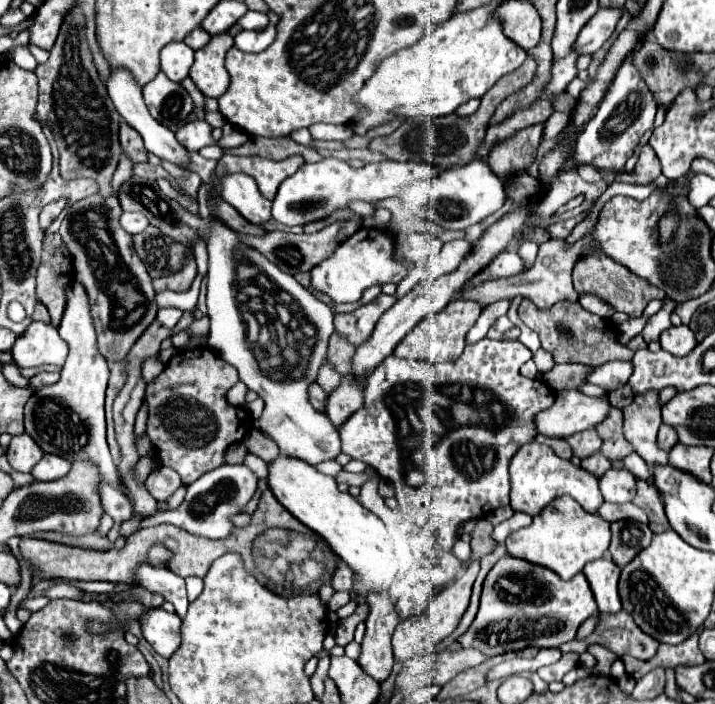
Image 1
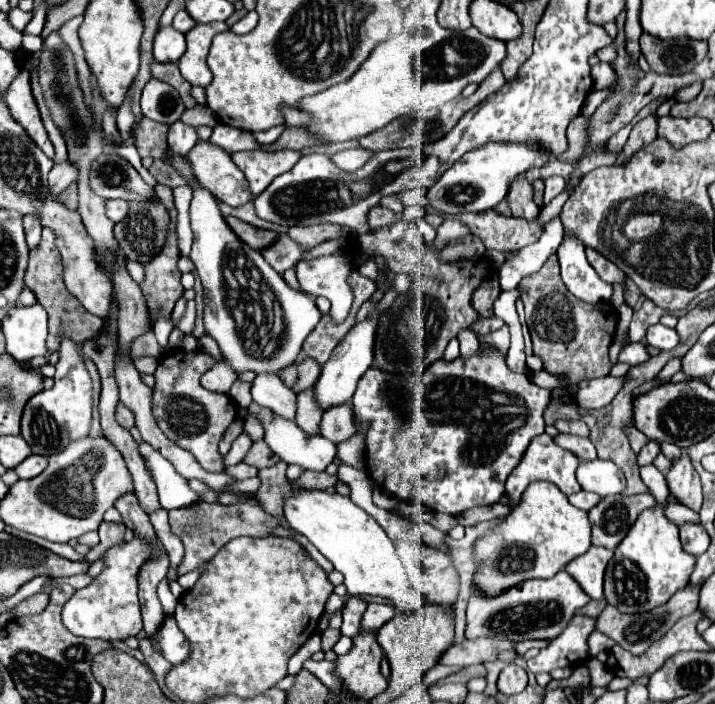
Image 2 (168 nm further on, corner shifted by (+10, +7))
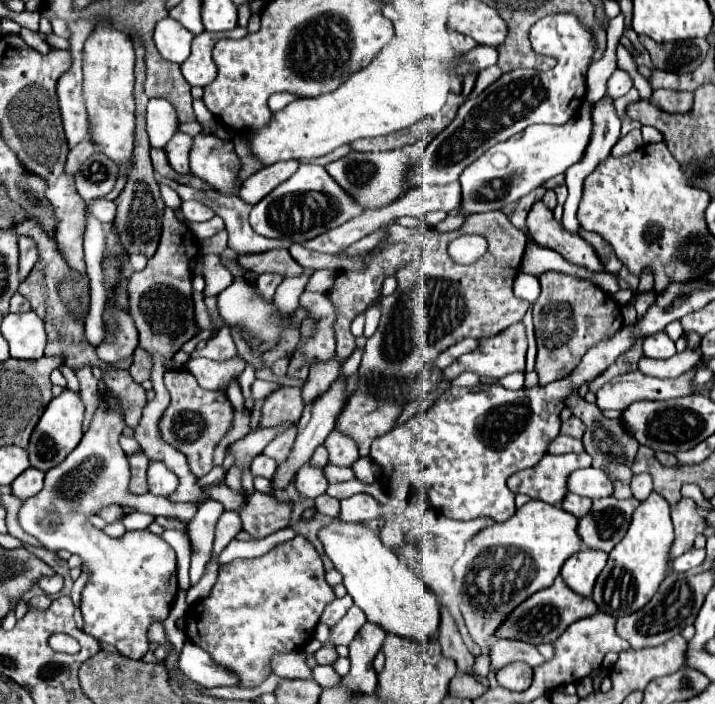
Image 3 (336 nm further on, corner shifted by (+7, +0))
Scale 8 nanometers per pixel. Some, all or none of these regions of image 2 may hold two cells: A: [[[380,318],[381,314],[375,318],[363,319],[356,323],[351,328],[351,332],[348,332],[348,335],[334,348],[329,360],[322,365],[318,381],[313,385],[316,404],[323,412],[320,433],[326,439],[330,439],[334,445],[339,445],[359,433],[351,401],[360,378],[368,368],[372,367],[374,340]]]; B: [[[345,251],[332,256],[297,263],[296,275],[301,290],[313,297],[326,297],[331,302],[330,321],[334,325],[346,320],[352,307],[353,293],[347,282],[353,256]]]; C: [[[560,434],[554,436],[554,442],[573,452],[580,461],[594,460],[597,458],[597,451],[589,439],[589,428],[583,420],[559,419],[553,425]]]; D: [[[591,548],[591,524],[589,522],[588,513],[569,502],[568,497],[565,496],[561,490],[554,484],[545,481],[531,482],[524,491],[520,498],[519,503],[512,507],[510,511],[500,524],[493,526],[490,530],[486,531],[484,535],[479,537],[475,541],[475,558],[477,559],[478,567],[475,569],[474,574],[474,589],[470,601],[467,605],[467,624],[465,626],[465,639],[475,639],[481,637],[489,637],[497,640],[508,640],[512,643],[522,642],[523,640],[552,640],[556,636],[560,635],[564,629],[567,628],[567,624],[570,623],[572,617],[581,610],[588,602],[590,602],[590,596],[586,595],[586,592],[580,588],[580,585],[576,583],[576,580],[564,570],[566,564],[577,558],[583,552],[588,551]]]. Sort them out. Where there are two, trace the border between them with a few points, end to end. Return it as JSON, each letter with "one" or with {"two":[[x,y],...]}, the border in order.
{"A":{"two":[[350,404],[341,403],[334,405],[323,412]]},"B":"one","C":{"two":[[560,433],[565,432],[588,437]]},"D":{"two":[[563,569],[547,578],[525,579],[494,596],[484,596],[474,588]]}}

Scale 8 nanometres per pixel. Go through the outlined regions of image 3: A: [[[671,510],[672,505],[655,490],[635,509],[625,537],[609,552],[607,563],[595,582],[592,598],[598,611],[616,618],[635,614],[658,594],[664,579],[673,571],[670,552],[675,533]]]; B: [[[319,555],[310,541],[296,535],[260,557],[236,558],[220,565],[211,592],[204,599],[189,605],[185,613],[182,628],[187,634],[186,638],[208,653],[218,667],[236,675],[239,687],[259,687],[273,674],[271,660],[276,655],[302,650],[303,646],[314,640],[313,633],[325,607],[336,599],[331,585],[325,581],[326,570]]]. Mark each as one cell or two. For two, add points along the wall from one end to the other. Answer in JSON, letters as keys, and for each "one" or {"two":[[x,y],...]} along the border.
{"A":"one","B":"one"}

